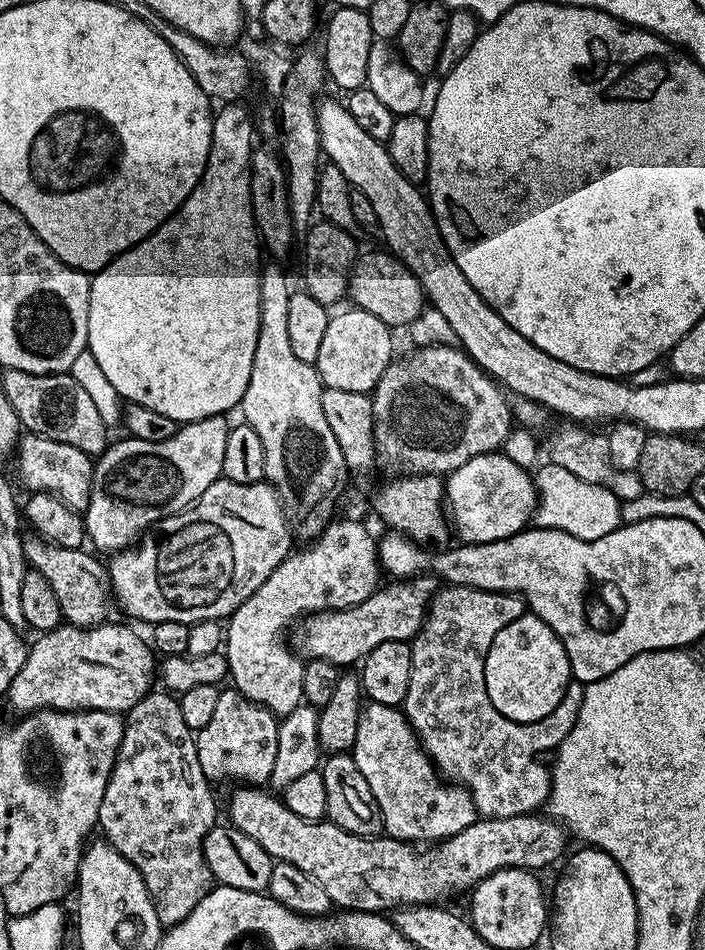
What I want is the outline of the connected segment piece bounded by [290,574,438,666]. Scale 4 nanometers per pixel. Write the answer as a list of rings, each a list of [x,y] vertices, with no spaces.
[[[421,574],[388,583],[377,588],[373,596],[354,608],[313,612],[303,617],[290,632],[290,644],[296,655],[308,660],[329,660],[337,666],[352,666],[355,660],[356,663],[363,661],[370,650],[374,650],[374,646],[382,646],[382,642],[410,642],[420,633],[424,619],[428,616],[428,605],[438,591],[437,577]]]

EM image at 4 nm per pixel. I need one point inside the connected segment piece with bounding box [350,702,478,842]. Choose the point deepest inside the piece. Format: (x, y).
(416, 805)

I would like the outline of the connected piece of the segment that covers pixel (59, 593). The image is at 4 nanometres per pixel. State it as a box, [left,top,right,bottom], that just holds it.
[23,534,114,628]

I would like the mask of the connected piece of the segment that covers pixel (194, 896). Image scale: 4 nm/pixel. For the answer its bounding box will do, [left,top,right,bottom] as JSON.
[98,690,218,926]

